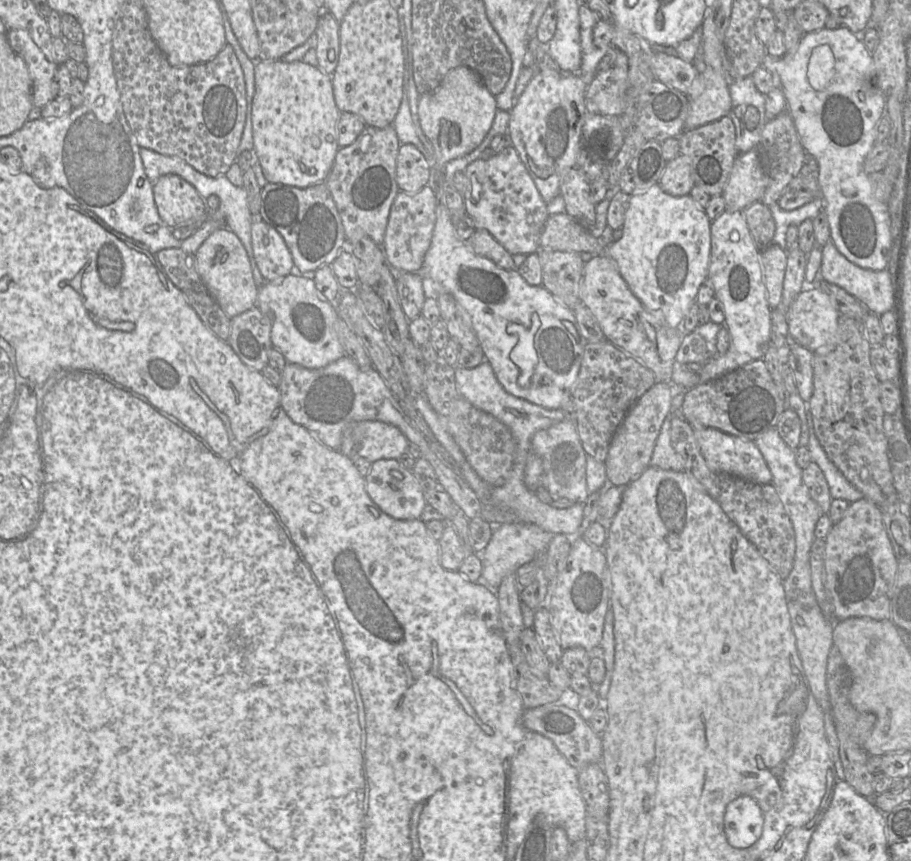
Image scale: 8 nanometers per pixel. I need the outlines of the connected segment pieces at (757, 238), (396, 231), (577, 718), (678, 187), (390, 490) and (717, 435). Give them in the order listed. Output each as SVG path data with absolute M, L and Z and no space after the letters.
M761 201L743 210L743 214L756 248L764 251L773 243L775 221L768 206Z
M428 185L415 193L399 190L390 209L381 245L390 268L404 272L421 272L422 275L424 257L431 244L435 228L436 205L435 191Z
M557 703L527 708L522 715L523 726L550 739L564 758L576 769L590 763L601 763L603 745L601 734L596 733L577 710Z
M679 154L675 159L668 162L658 184L669 195L689 195L695 186L691 177L689 159Z
M381 459L372 463L371 471L365 477L366 491L371 500L388 516L398 520L420 519L426 505L425 493L412 471L402 466L397 459Z
M695 428L701 453L710 469L757 484L771 484L771 472L753 441L729 435L715 428Z

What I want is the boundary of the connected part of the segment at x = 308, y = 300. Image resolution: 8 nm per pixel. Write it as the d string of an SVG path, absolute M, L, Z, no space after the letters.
M288 275L259 287L257 305L271 320L271 341L287 362L319 369L345 356L334 324L338 313L315 287L313 278Z

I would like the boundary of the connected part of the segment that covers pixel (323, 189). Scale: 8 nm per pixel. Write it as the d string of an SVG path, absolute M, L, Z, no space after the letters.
M268 182L261 190L260 215L283 237L294 267L302 272L331 264L345 247L344 227L325 182L306 188Z

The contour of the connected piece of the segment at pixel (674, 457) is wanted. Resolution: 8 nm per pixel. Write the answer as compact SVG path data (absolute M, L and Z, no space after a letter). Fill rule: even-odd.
M672 404L672 412L665 419L657 438L651 457L650 466L670 471L683 471L684 469L685 463L683 458L676 453L671 445L670 418L672 418L673 415L677 415L676 412L679 411L673 411Z

